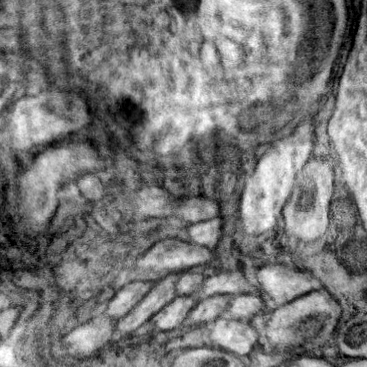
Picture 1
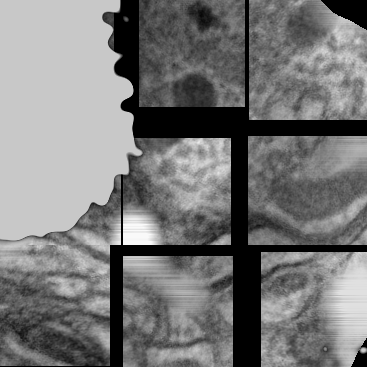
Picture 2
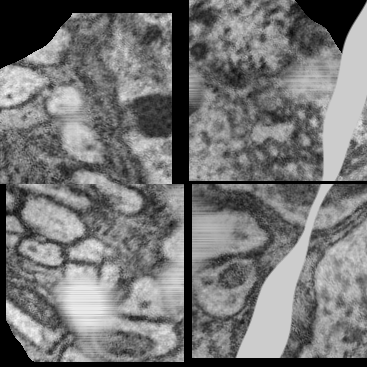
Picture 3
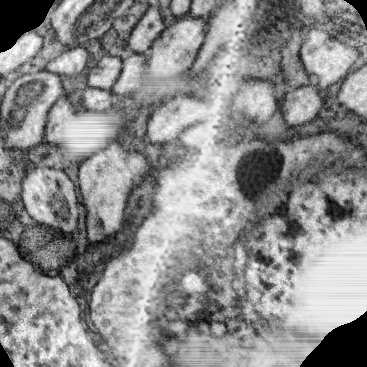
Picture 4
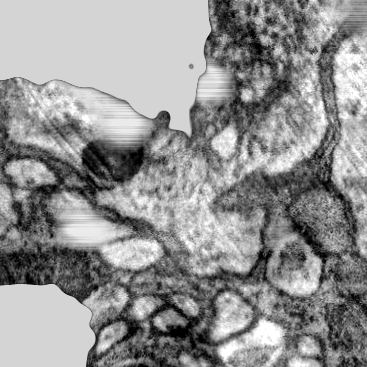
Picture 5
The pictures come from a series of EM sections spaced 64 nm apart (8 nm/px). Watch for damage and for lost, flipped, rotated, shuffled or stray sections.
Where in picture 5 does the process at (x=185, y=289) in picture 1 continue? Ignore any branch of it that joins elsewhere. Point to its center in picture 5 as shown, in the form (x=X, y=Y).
(x=108, y=302)

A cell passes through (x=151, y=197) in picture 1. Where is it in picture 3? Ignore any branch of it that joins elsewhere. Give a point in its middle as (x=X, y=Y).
(x=82, y=143)

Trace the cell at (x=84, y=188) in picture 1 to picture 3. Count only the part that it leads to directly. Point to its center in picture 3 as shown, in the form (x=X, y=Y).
(x=65, y=102)

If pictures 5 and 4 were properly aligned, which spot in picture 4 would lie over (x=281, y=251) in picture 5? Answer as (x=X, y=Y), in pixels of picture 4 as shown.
(x=66, y=197)

